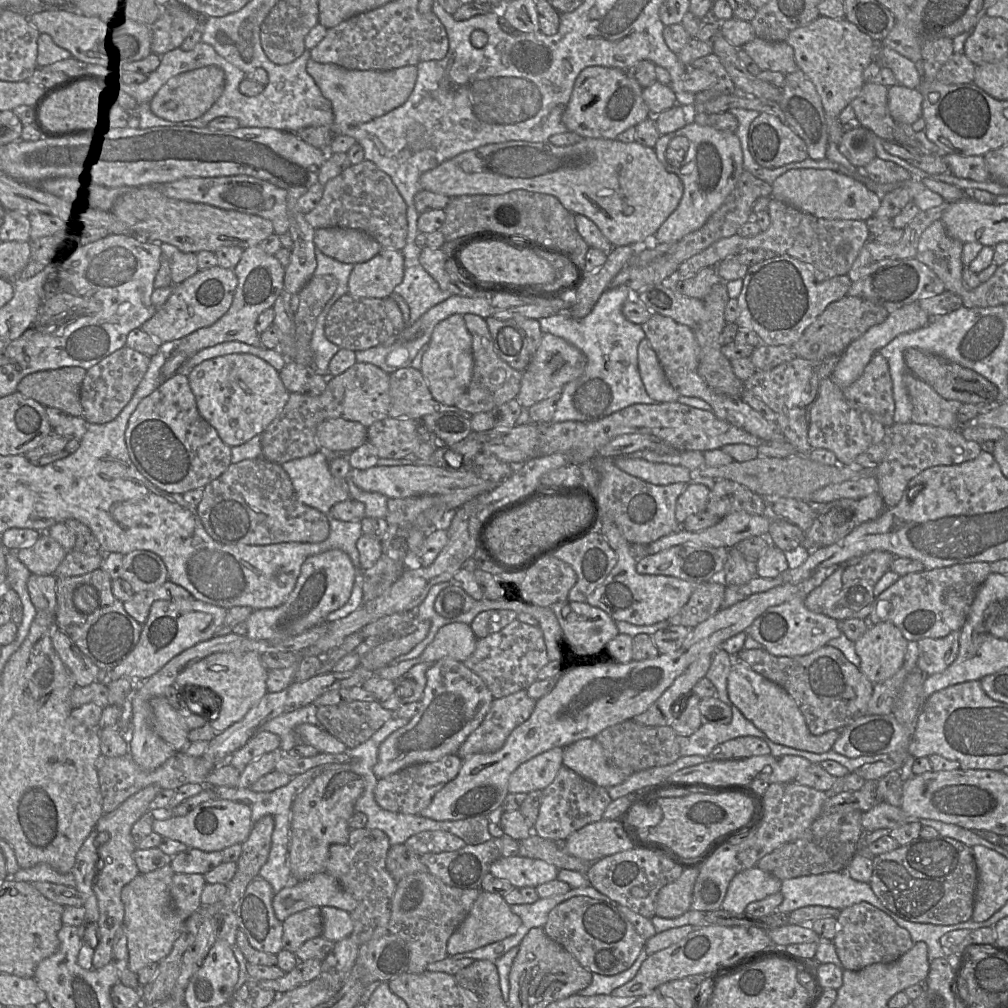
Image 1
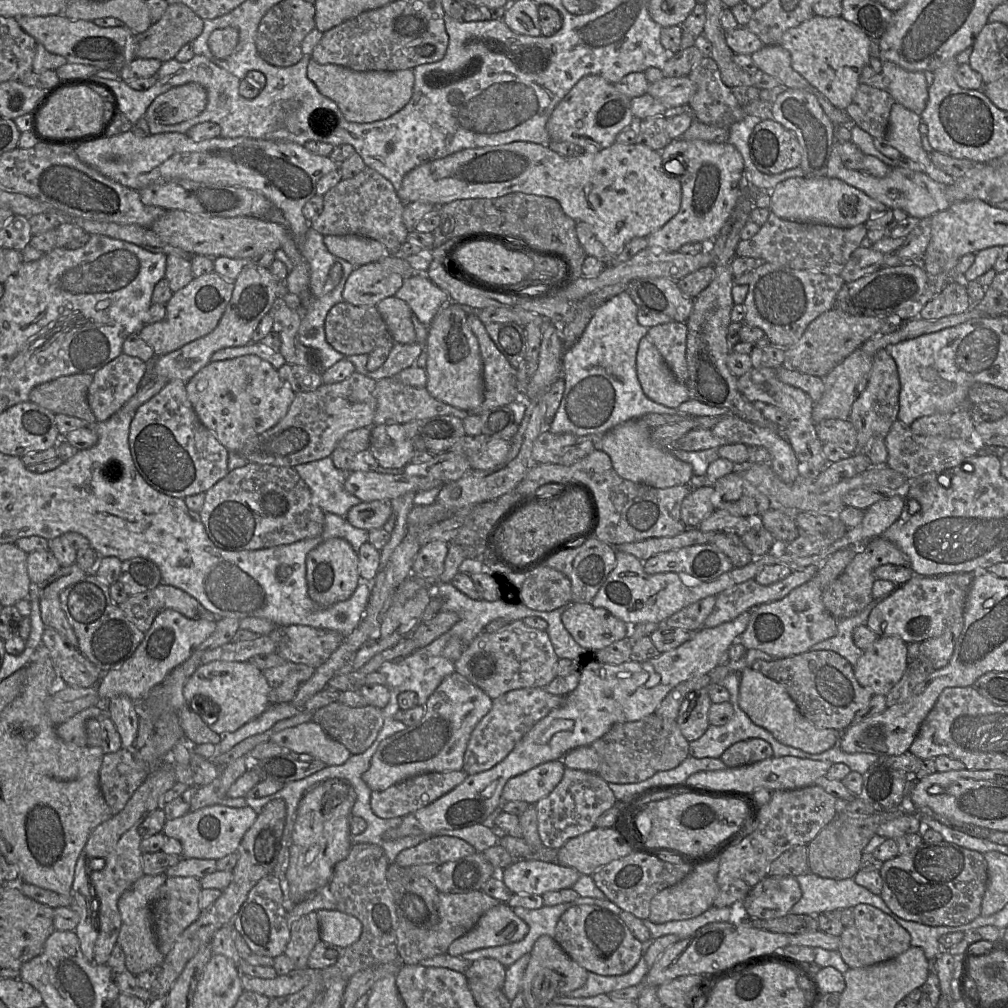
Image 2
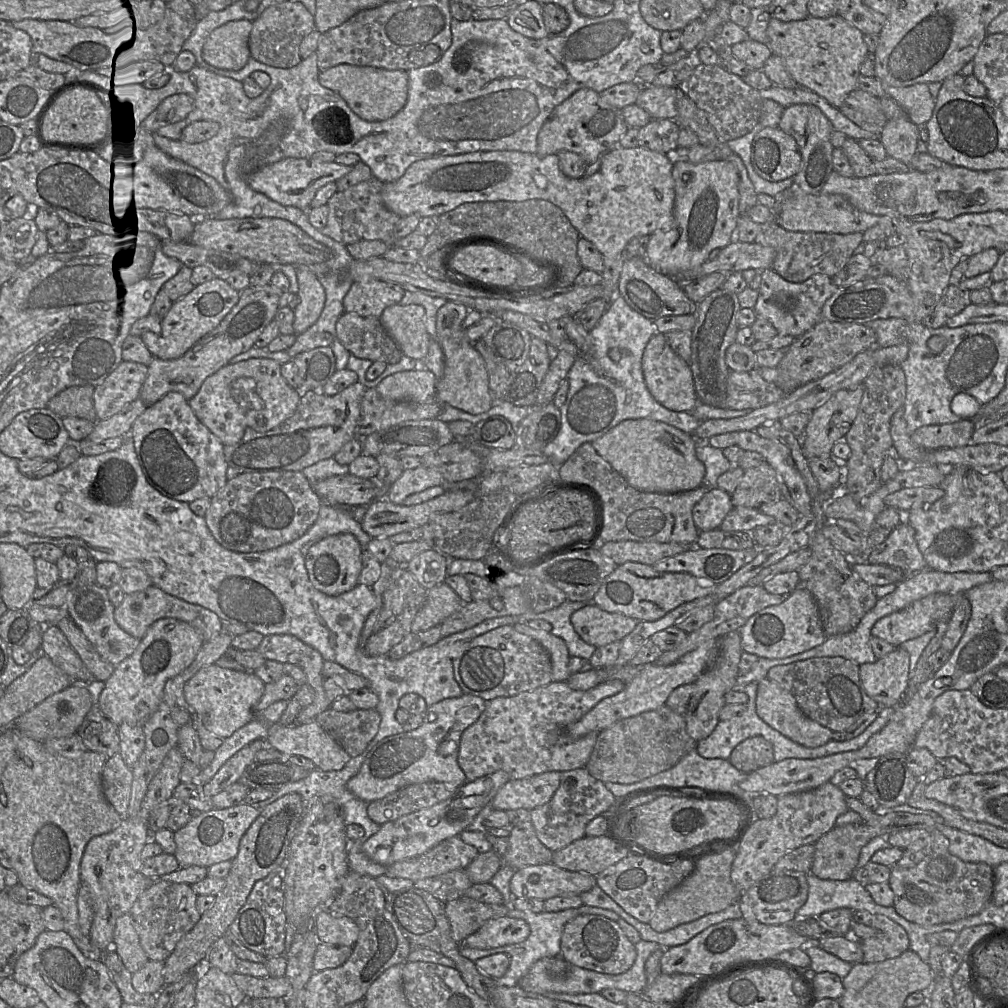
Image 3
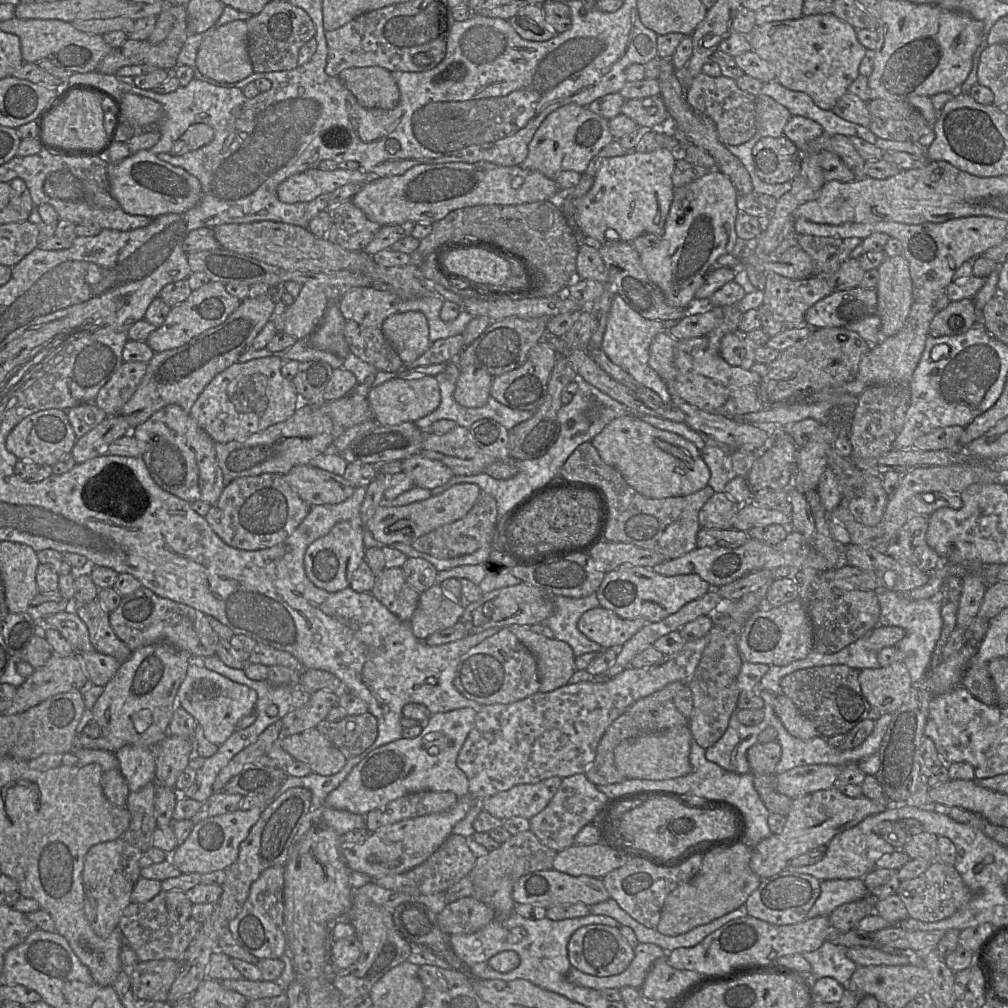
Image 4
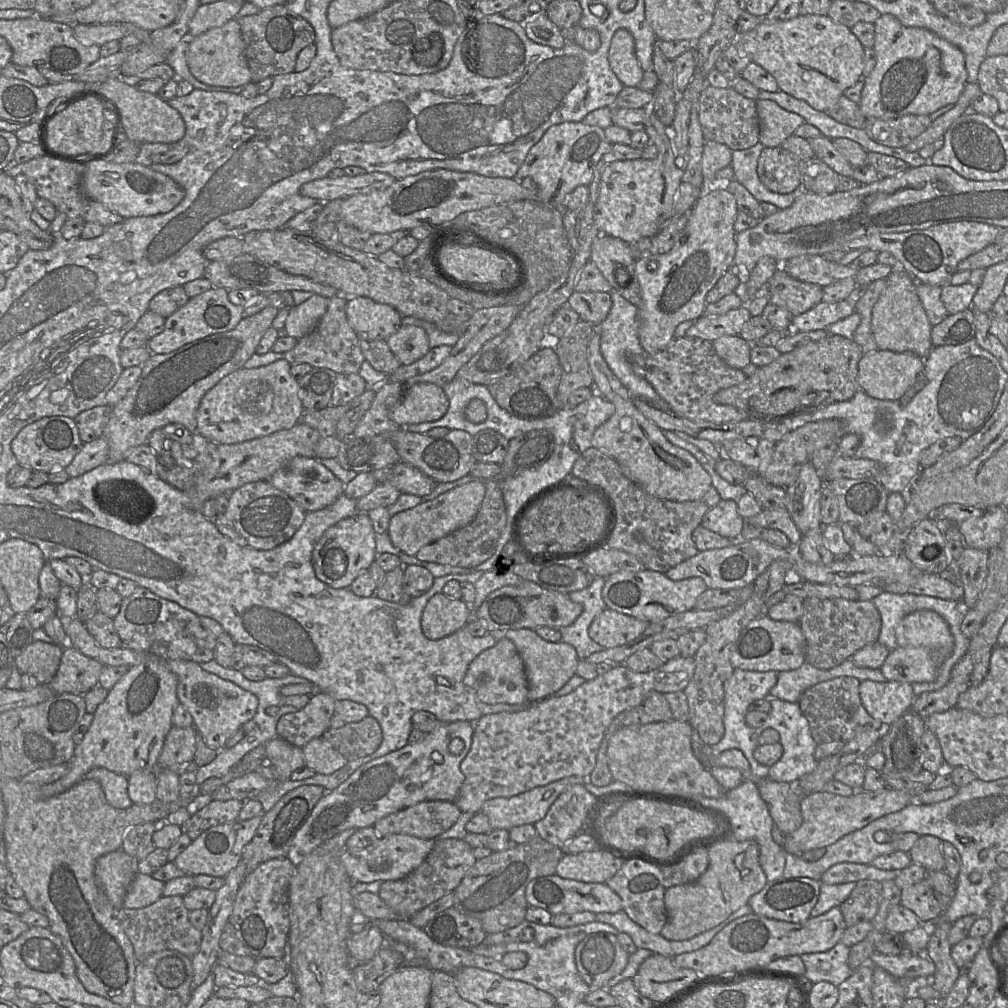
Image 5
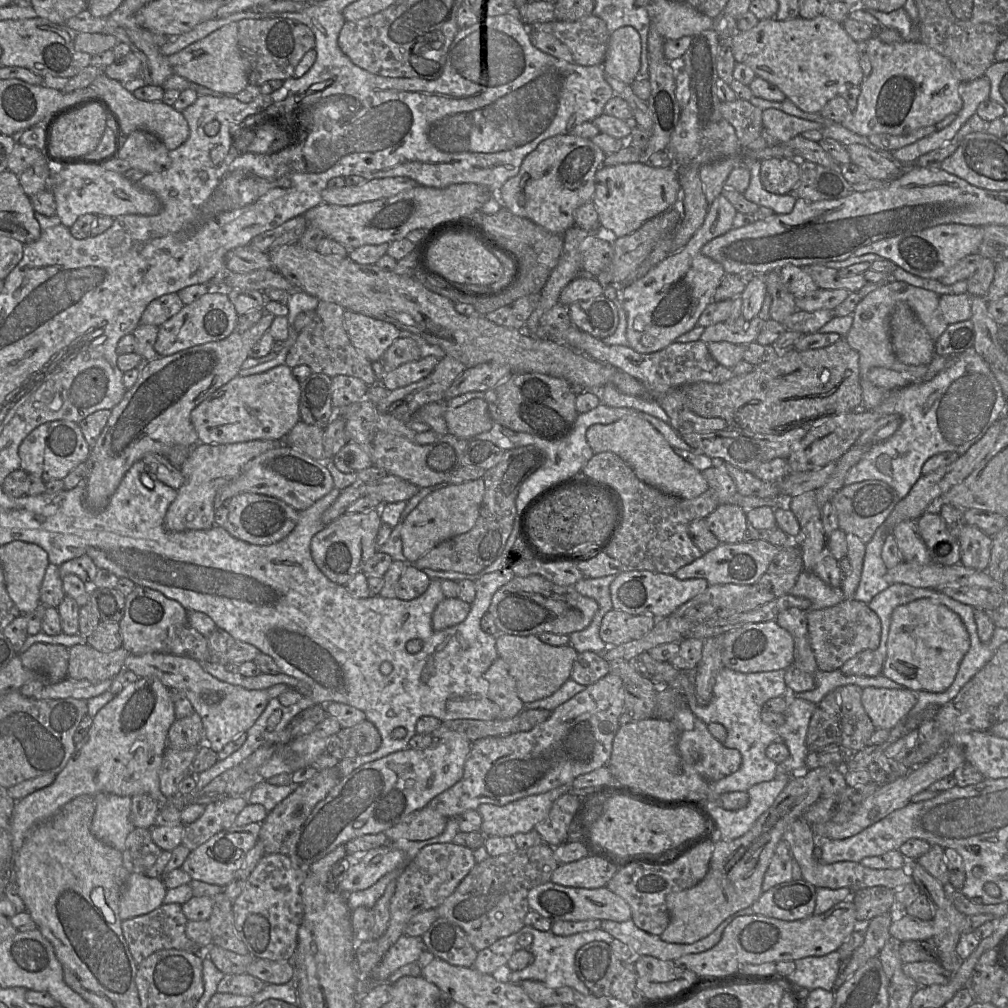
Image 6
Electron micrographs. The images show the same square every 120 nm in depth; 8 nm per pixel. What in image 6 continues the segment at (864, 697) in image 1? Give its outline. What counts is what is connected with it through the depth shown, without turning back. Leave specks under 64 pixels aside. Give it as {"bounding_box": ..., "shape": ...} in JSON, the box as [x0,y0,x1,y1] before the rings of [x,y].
{"bounding_box":[806,685,876,752],"shape":[[[857,685],[840,686],[816,704],[806,735],[809,752],[831,745],[845,746],[853,752],[858,752],[868,746],[876,728],[862,706],[861,692],[862,688]]]}

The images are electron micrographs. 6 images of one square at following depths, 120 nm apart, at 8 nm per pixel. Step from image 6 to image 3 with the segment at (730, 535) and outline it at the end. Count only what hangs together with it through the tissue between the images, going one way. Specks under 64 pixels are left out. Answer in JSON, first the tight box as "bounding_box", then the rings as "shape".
{"bounding_box":[693,487,732,531],"shape":[[[718,487],[710,489],[693,507],[694,524],[699,531],[718,529],[732,508],[730,494]]]}

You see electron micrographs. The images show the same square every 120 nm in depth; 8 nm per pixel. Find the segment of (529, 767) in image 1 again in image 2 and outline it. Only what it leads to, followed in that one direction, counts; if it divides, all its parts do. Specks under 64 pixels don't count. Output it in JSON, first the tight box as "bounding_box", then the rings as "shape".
{"bounding_box":[502,759,563,805],"shape":[[[562,759],[542,763],[509,779],[502,790],[503,802],[525,801],[535,805],[548,796],[563,777]]]}

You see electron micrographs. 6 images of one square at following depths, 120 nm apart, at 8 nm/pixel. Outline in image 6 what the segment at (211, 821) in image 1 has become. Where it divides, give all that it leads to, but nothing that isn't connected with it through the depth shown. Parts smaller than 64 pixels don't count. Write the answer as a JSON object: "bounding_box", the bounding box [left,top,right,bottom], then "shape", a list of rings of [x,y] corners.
{"bounding_box":[181,823,261,888],"shape":[[[250,823],[245,826],[233,825],[231,828],[215,834],[190,852],[181,869],[190,875],[193,880],[225,888],[243,865],[248,851],[257,843],[260,829],[261,823]]]}

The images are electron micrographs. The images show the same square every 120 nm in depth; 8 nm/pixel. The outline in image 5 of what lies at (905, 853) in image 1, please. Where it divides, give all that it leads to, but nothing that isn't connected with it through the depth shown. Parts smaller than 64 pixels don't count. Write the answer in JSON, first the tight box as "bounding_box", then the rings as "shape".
{"bounding_box":[900,871,956,924],"shape":[[[945,871],[928,872],[921,882],[901,890],[900,904],[914,912],[921,924],[931,924],[948,908],[955,889],[956,880]]]}

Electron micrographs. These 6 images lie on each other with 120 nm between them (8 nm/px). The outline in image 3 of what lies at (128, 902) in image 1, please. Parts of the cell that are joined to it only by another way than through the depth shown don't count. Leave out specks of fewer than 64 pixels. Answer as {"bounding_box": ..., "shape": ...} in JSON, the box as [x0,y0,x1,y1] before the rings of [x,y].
{"bounding_box":[112,913,149,974],"shape":[[[130,913],[117,919],[112,949],[119,955],[131,974],[139,971],[149,961],[140,944]]]}

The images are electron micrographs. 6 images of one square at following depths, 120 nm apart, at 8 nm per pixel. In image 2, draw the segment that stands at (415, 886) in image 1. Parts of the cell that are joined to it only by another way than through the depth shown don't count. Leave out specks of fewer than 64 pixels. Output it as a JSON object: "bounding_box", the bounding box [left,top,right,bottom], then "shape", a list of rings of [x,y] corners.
{"bounding_box":[396,891,500,965],"shape":[[[483,891],[437,894],[439,922],[431,929],[417,927],[405,918],[398,919],[396,931],[397,950],[404,965],[417,965],[422,960],[447,953],[453,941],[469,932],[481,916],[500,902]]]}

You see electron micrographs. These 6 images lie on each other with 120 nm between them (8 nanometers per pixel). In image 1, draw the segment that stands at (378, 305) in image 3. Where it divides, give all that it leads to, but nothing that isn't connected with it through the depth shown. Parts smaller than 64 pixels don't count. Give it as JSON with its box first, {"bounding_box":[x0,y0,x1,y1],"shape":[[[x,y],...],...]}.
{"bounding_box":[348,247,404,298],"shape":[[[382,247],[370,260],[354,264],[348,294],[358,298],[389,297],[403,279],[404,260],[401,251]]]}

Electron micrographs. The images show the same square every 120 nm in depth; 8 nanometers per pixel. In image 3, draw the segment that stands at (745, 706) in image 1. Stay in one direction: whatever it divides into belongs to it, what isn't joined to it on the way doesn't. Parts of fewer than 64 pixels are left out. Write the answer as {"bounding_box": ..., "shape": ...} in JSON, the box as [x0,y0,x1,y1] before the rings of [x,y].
{"bounding_box":[756,678,833,748],"shape":[[[768,678],[757,683],[756,713],[770,727],[802,746],[815,748],[832,740],[833,731],[807,717],[790,692]]]}

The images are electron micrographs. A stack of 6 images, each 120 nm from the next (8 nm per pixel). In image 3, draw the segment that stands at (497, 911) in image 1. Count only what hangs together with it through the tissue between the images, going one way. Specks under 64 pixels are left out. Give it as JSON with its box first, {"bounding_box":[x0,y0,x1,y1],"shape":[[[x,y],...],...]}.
{"bounding_box":[459,916,530,949],"shape":[[[502,916],[487,921],[459,944],[469,948],[492,949],[523,942],[529,934],[530,927],[524,920]]]}

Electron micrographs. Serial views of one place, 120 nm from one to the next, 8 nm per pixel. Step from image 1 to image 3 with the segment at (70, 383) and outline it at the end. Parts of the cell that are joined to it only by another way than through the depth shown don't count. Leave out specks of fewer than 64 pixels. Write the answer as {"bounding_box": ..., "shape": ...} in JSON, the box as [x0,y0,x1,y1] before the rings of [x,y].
{"bounding_box":[47,386,97,422],"shape":[[[94,386],[68,387],[54,396],[47,405],[61,418],[72,416],[96,422],[97,415],[93,405]]]}

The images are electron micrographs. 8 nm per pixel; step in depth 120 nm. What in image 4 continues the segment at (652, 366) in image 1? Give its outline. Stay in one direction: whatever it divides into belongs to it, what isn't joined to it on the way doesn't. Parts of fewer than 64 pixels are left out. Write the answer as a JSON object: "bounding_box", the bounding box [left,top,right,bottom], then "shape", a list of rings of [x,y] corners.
{"bounding_box":[649,331,677,383],"shape":[[[661,331],[652,341],[650,346],[649,366],[658,376],[667,383],[676,377],[674,365],[674,351],[677,341],[667,332]]]}

